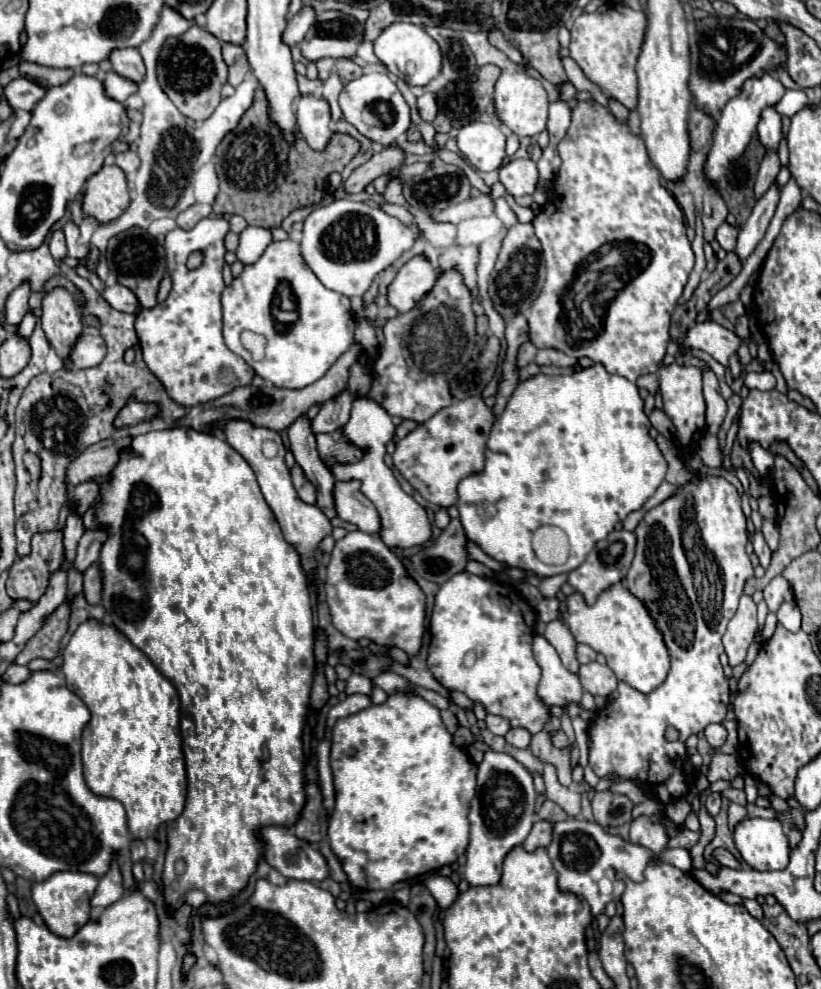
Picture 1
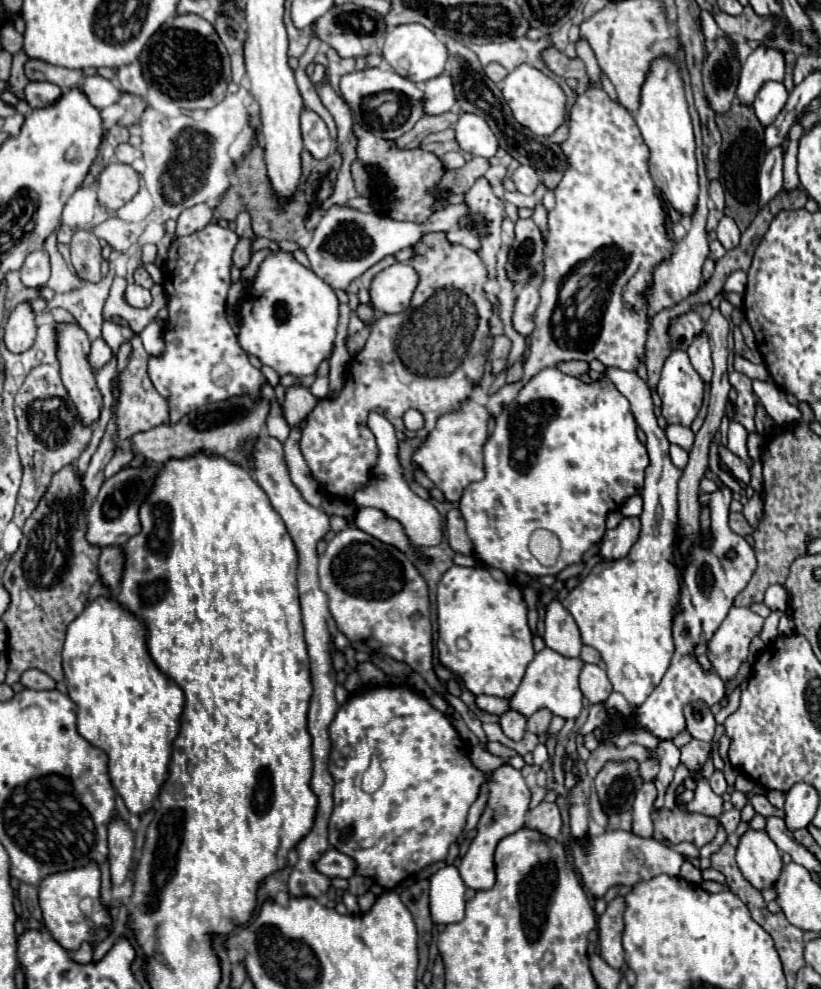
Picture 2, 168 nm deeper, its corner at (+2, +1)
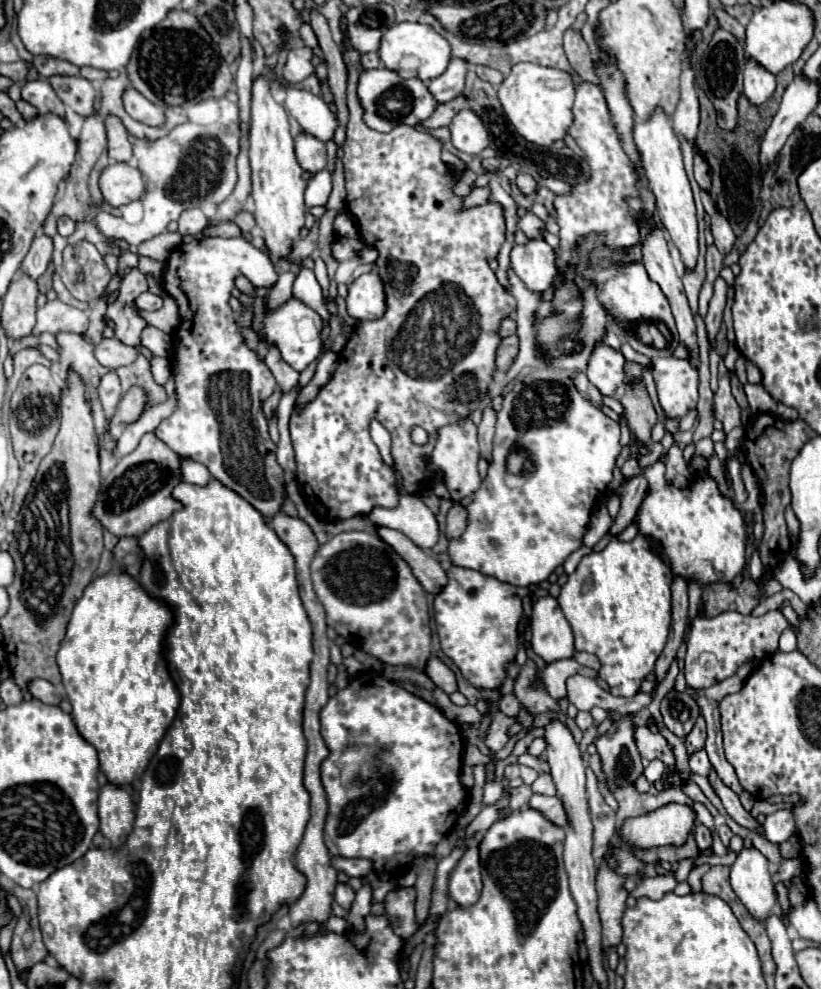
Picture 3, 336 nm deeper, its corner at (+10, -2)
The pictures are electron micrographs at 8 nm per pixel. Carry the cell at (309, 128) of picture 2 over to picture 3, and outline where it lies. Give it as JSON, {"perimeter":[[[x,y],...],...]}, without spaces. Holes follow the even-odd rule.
{"perimeter":[[[302,130],[294,138],[294,148],[296,148],[296,158],[304,170],[308,170],[312,174],[324,170],[324,166],[328,162],[328,154],[326,154],[326,146],[322,140],[318,140],[312,134]]]}

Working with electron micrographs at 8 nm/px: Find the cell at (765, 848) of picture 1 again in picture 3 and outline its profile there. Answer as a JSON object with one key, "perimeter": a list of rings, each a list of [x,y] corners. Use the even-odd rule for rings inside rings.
{"perimeter":[[[742,848],[736,862],[730,866],[730,882],[736,896],[742,900],[746,910],[764,922],[776,904],[774,882],[770,876],[770,864],[766,856],[752,848]]]}

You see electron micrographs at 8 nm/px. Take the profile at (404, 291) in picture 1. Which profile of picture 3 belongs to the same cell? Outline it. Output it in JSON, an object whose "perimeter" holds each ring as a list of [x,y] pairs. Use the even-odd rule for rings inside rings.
{"perimeter":[[[376,272],[362,274],[348,286],[348,314],[358,320],[376,320],[386,312],[384,282]]]}

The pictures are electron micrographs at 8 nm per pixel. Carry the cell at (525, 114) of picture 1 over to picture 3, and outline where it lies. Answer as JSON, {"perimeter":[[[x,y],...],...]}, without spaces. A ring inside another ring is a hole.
{"perimeter":[[[530,62],[514,64],[512,72],[504,78],[504,82],[498,88],[498,98],[510,124],[524,140],[532,144],[550,146],[552,142],[562,140],[568,126],[572,124],[574,84],[570,76],[560,70],[544,68]]]}

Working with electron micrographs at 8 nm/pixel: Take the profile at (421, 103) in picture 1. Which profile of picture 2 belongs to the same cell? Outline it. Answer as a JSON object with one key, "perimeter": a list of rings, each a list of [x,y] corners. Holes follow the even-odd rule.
{"perimeter":[[[440,75],[426,83],[426,89],[424,89],[424,111],[426,113],[432,113],[432,115],[446,113],[454,107],[454,103],[456,103],[456,95],[454,95],[452,77]]]}

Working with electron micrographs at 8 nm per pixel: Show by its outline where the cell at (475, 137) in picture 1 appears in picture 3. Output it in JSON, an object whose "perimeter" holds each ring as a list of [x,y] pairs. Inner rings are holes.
{"perimeter":[[[462,110],[454,116],[452,124],[452,144],[460,152],[478,156],[488,146],[488,134],[482,120],[472,110]]]}

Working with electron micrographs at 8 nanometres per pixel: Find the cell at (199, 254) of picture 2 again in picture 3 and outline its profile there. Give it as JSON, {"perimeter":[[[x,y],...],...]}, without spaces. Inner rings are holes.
{"perimeter":[[[244,236],[194,238],[176,246],[176,250],[168,256],[162,274],[162,288],[176,300],[180,314],[180,324],[172,334],[172,374],[176,382],[178,404],[172,416],[160,422],[160,426],[156,428],[156,436],[182,458],[192,458],[204,464],[216,480],[238,492],[258,512],[262,512],[266,520],[270,520],[272,512],[276,512],[276,508],[282,508],[284,500],[284,472],[276,462],[276,444],[272,444],[268,436],[268,422],[262,412],[262,402],[274,392],[276,380],[268,366],[256,358],[256,352],[244,344],[244,338],[240,336],[234,322],[228,298],[230,290],[234,288],[234,278],[238,274],[244,274],[258,288],[268,288],[278,280],[278,274],[268,254],[254,248]]]}

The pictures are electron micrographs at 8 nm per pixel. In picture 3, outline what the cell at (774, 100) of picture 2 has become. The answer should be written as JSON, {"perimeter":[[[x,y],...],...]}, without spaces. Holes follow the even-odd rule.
{"perimeter":[[[748,64],[744,70],[744,96],[752,106],[760,106],[772,98],[776,90],[776,80],[764,68],[756,68],[756,64]]]}

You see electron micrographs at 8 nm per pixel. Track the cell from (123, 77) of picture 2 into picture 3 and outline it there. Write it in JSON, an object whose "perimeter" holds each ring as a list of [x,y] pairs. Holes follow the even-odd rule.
{"perimeter":[[[128,86],[122,94],[122,102],[124,102],[124,110],[144,122],[144,124],[150,124],[150,126],[160,126],[164,122],[164,110],[156,104],[152,104],[150,100],[146,100],[140,92],[136,92],[132,86]]]}

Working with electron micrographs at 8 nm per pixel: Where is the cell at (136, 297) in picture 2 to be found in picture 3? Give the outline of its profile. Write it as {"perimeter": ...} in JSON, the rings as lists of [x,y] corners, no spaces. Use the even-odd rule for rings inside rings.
{"perimeter":[[[142,292],[134,300],[134,304],[142,310],[158,310],[158,308],[162,308],[162,298],[158,298],[156,294],[150,294],[150,292]]]}

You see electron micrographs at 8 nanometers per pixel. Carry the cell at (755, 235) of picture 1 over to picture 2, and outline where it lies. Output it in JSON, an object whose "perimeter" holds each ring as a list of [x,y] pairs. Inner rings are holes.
{"perimeter":[[[778,145],[766,153],[766,159],[760,167],[760,207],[764,207],[770,199],[778,195],[784,187],[782,175],[782,161],[784,161],[784,147]]]}

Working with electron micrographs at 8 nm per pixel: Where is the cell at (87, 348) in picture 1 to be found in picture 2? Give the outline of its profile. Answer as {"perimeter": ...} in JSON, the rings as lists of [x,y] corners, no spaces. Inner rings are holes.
{"perimeter":[[[98,337],[98,339],[92,343],[90,355],[88,355],[92,367],[94,367],[94,369],[100,369],[100,367],[104,367],[106,363],[110,363],[112,357],[114,357],[114,355],[112,355],[112,349],[106,345],[106,341],[104,341],[102,337]]]}

